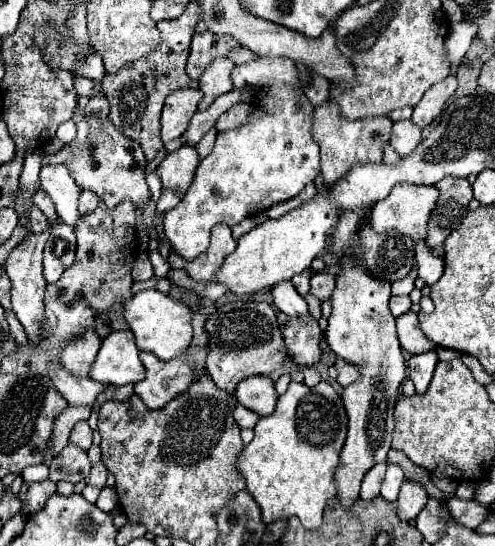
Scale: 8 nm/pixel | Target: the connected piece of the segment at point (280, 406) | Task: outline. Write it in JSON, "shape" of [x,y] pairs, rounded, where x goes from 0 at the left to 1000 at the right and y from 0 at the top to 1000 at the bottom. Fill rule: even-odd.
{"shape":[[[644,698],[636,709],[620,709],[616,701],[584,701],[584,712],[564,723],[556,753],[527,764],[511,789],[511,808],[495,815],[479,837],[479,859],[499,881],[499,899],[531,936],[531,958],[543,962],[560,951],[600,943],[616,969],[640,969],[648,962],[661,918],[681,903],[673,866],[685,855],[685,830],[701,797],[701,760],[685,720],[661,698]]]}

